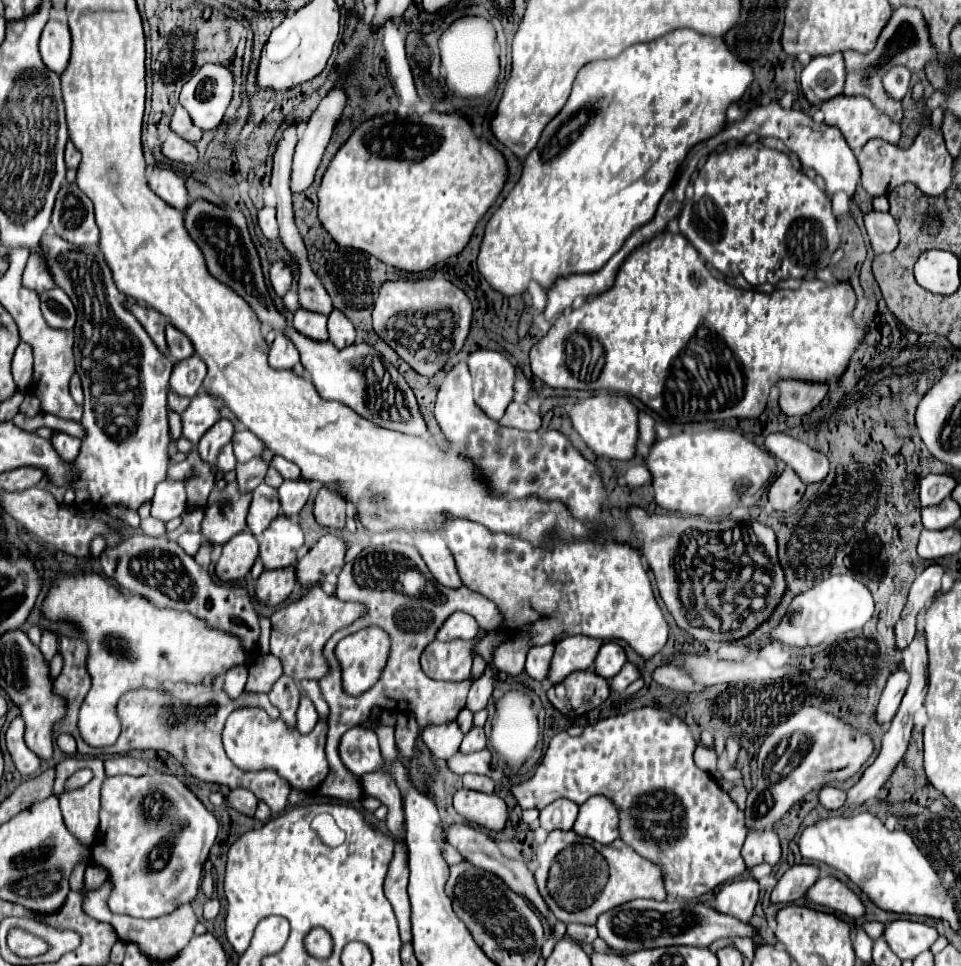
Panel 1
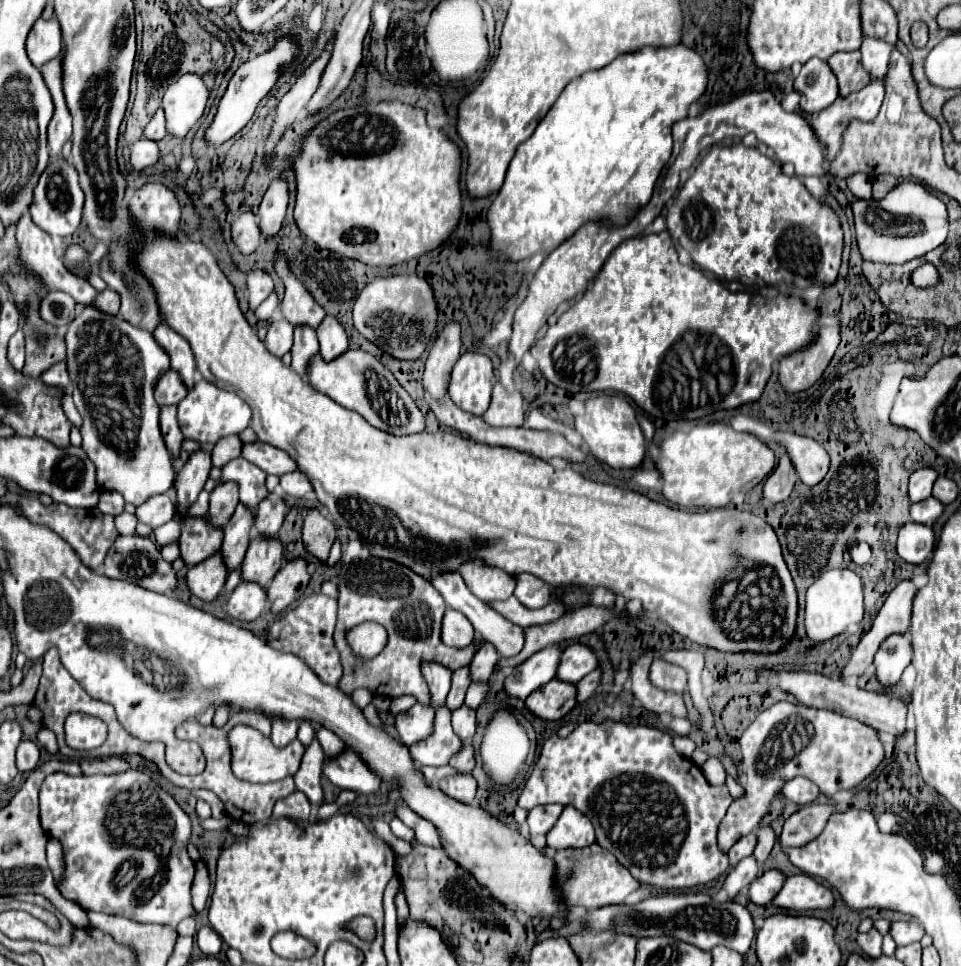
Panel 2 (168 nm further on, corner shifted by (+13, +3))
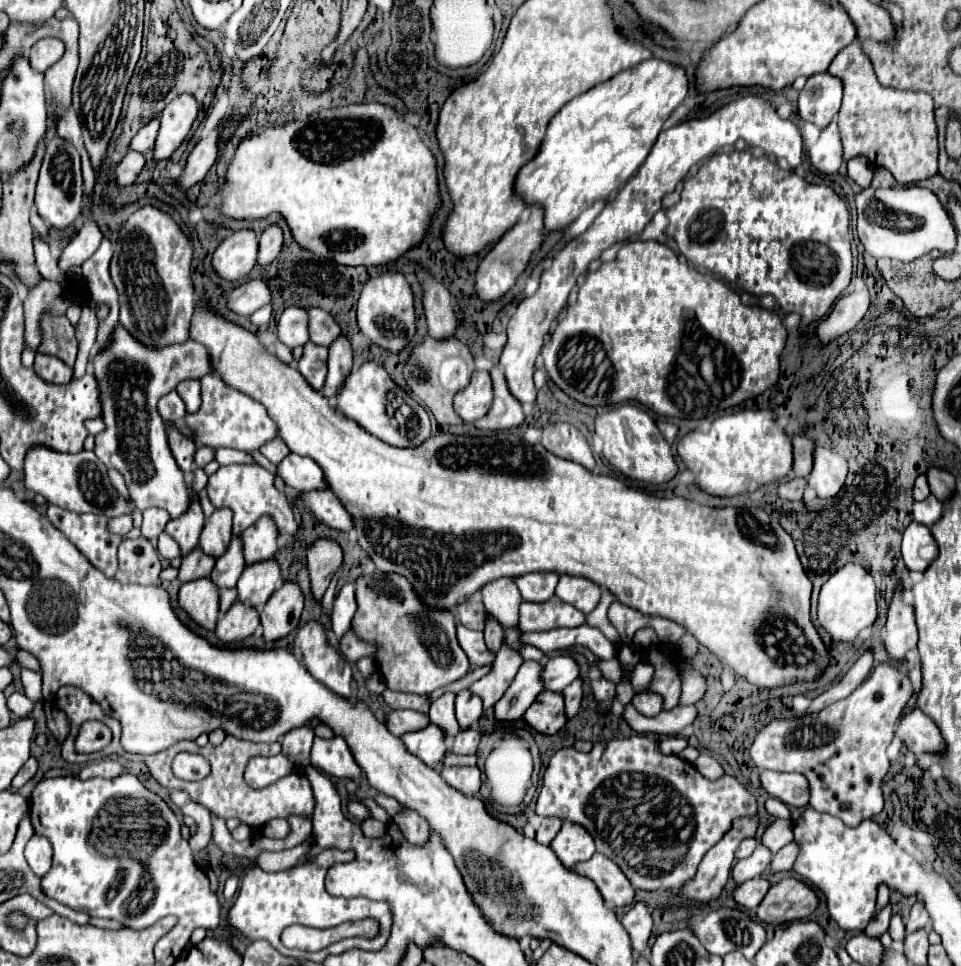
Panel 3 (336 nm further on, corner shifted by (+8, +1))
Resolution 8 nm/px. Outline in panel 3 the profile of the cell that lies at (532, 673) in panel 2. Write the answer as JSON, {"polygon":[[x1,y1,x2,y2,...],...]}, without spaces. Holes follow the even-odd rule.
{"polygon":[[523,662,521,670,517,672,515,680,511,682,509,690,501,696,497,706,493,706,493,714,499,722,515,722,519,720,537,694,543,692,541,682,541,664,539,662]]}

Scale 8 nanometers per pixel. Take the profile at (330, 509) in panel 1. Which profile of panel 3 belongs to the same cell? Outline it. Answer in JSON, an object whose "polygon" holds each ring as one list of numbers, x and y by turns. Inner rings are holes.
{"polygon":[[317,540,315,546,307,552,307,570,311,578,311,592,315,600,321,600,333,574,341,566,341,548,333,540]]}

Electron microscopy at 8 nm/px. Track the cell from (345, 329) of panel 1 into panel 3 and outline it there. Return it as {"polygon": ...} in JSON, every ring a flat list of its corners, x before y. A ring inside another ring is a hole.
{"polygon":[[341,336,329,348,329,374,327,374,325,388,323,388,323,394,333,404,335,404,335,396,339,394,345,378,351,374,351,364,353,364,351,344,345,336]]}

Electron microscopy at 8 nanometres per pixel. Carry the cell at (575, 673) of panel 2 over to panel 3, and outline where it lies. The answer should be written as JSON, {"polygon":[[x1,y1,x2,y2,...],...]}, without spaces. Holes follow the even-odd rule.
{"polygon":[[555,656,543,662,541,674,543,674,545,690,561,692,565,686,569,686,579,676,579,666,569,656]]}

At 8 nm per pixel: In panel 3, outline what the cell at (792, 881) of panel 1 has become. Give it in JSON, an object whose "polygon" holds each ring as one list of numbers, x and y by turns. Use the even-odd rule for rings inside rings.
{"polygon":[[763,878,747,880,747,882,743,882,743,884,739,884,739,886,735,888,733,900,735,900,737,904,741,904,743,908,753,910,753,908,759,906,759,902,761,902,761,898,767,894,769,886,771,886,771,884,769,884,767,880,763,880]]}

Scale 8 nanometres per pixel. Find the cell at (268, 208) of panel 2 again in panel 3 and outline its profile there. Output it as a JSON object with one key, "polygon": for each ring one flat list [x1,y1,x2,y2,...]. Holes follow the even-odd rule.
{"polygon":[[269,226,261,238,259,238,259,254,257,254,257,264,259,266,267,266,275,260,275,256,279,254,283,246,283,234,277,226]]}

